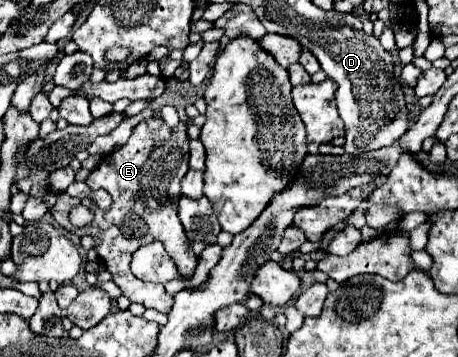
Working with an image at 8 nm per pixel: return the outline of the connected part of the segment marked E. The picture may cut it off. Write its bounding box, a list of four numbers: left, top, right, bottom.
[51,119,197,313]

